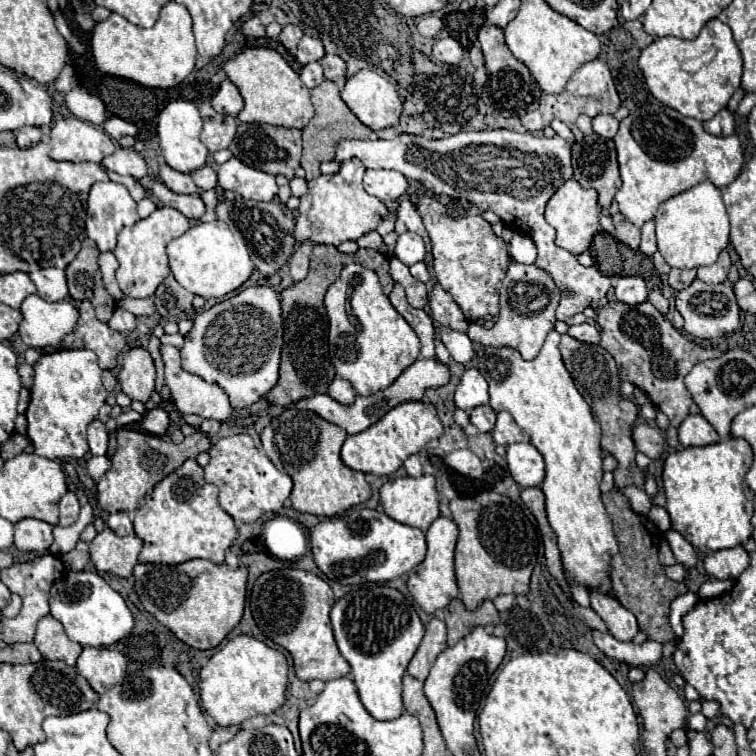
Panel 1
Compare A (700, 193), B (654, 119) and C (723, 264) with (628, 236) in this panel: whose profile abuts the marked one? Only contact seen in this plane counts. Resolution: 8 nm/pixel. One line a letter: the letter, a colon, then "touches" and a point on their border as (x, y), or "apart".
A: apart
B: touches (628, 219)
C: apart

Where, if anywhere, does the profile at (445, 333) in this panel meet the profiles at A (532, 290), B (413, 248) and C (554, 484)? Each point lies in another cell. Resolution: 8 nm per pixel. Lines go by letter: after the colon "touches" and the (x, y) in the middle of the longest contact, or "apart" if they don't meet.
A: touches (470, 339)
B: apart
C: touches (474, 355)

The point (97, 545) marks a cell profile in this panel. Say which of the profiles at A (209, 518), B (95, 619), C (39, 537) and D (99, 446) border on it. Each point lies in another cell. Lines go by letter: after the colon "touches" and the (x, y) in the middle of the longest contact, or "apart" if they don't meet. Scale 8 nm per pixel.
A: touches (142, 545)
B: touches (96, 571)
C: apart
D: apart

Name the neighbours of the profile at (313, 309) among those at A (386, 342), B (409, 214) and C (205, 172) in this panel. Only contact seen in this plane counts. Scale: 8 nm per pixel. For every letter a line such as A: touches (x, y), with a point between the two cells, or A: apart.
A: touches (328, 329)
B: apart
C: apart

